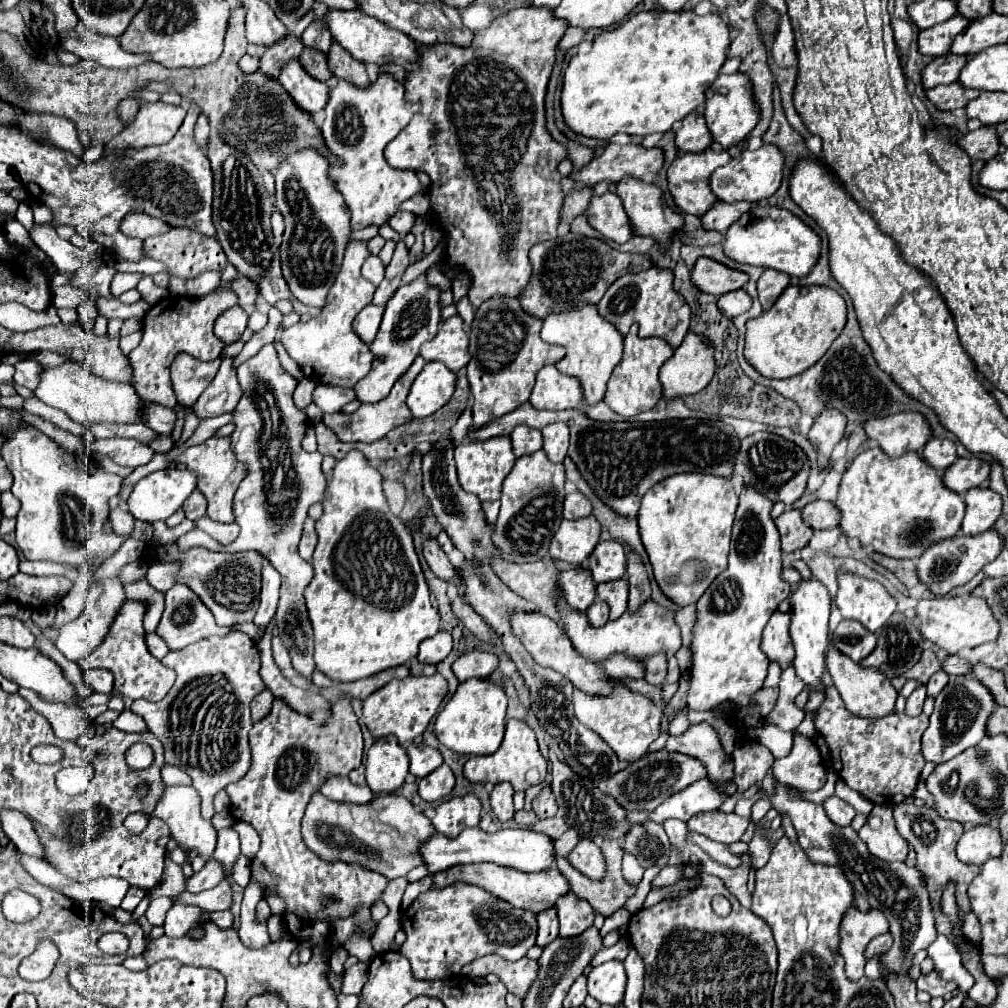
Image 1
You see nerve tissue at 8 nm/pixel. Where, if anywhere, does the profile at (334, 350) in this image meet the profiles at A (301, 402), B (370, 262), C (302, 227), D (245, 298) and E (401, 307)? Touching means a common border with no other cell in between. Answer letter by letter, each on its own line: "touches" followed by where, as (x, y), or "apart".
A: touches (311, 379)
B: touches (362, 274)
C: touches (336, 276)
D: apart
E: touches (369, 369)

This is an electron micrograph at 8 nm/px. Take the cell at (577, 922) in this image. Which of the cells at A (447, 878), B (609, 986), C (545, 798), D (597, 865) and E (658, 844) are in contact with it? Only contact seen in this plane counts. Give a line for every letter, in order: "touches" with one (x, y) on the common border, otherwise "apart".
A: touches (560, 896)
B: apart
C: apart
D: apart
E: apart

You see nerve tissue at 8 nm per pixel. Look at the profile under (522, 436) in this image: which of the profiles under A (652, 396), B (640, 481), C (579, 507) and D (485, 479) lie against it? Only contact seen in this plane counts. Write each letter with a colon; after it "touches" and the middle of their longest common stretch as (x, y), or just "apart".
A: apart
B: touches (525, 426)
C: apart
D: touches (511, 447)

